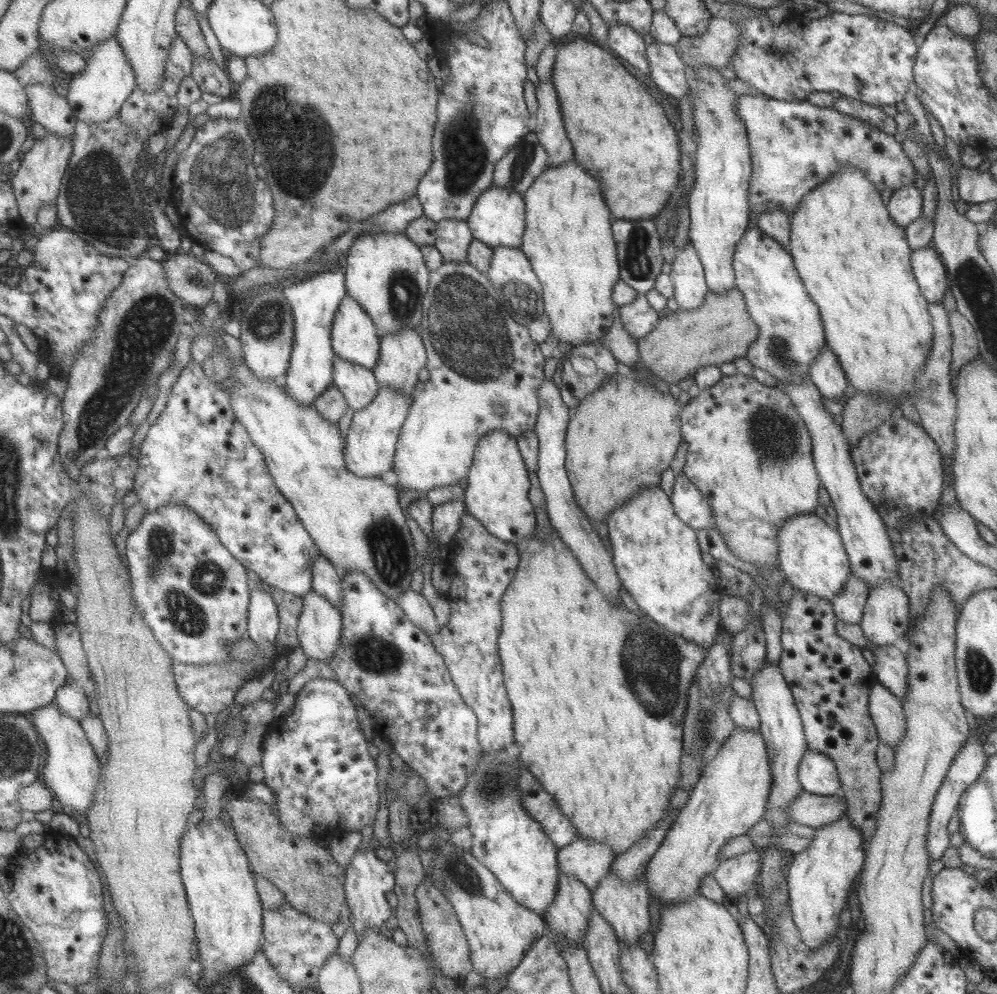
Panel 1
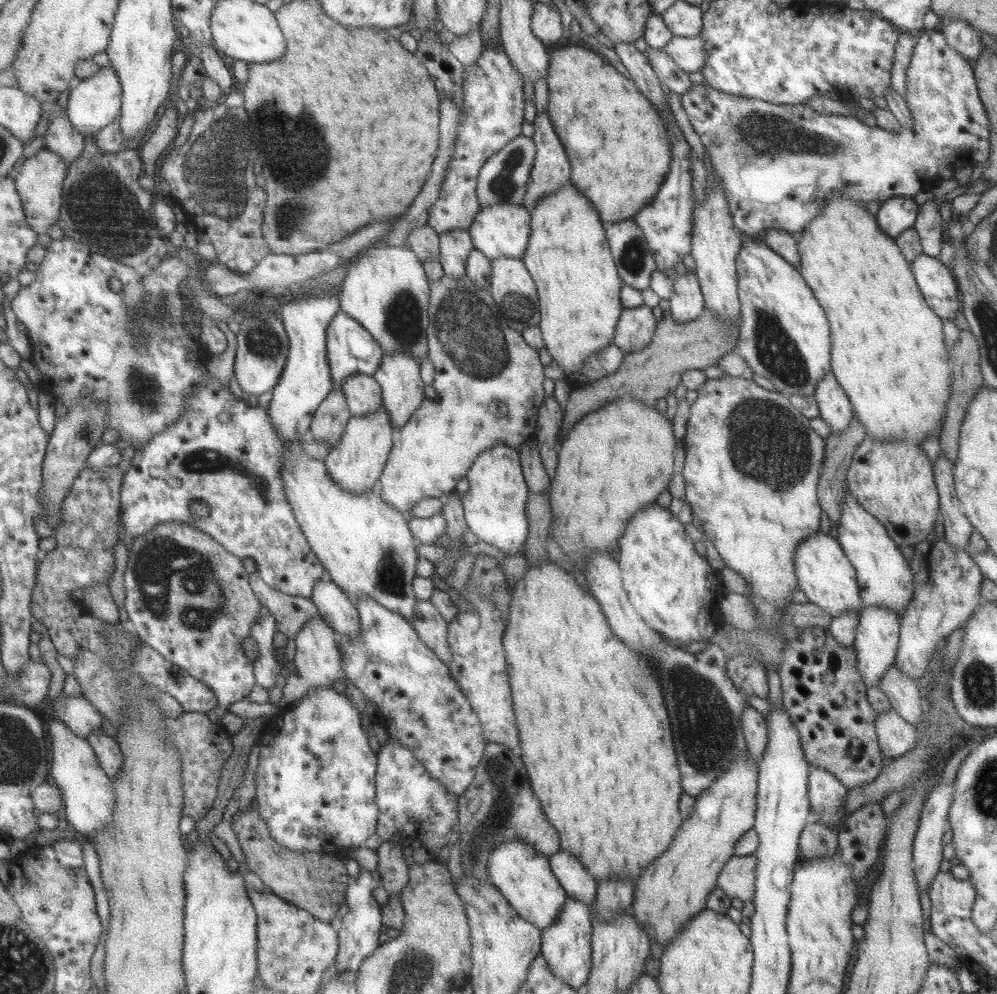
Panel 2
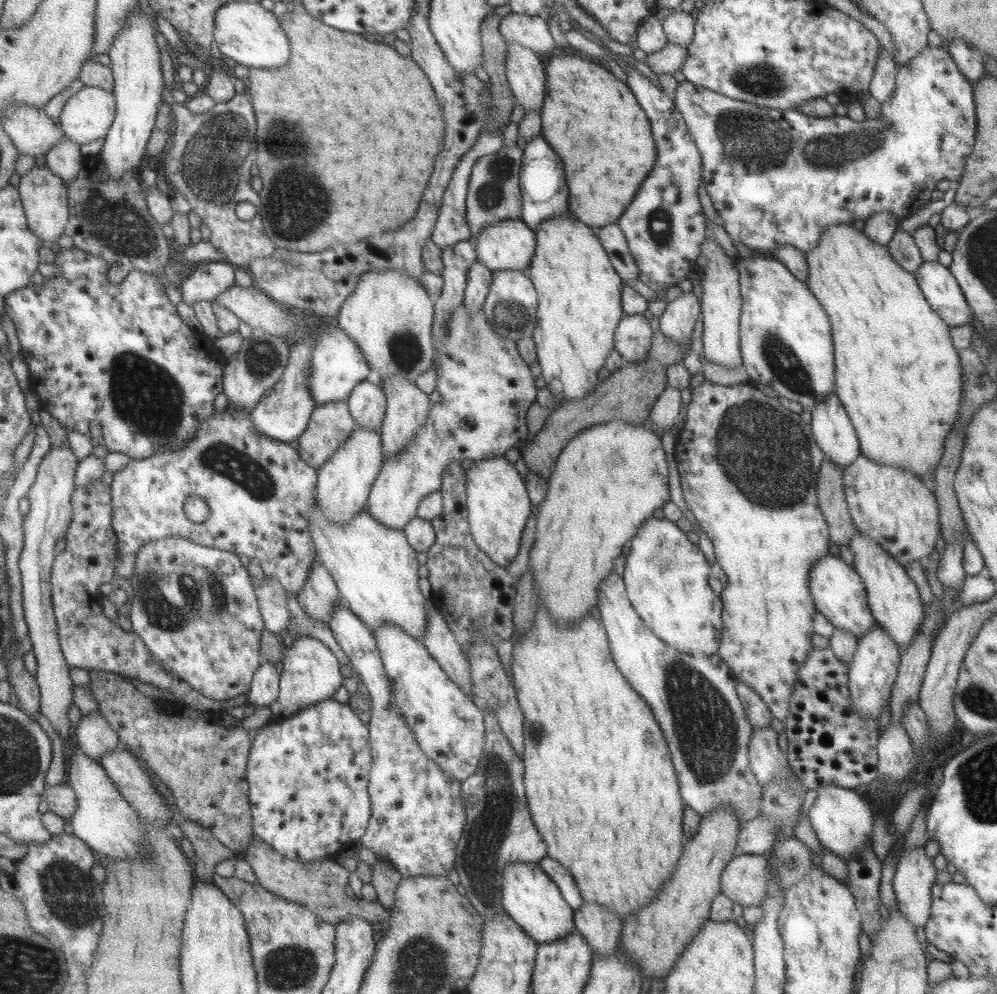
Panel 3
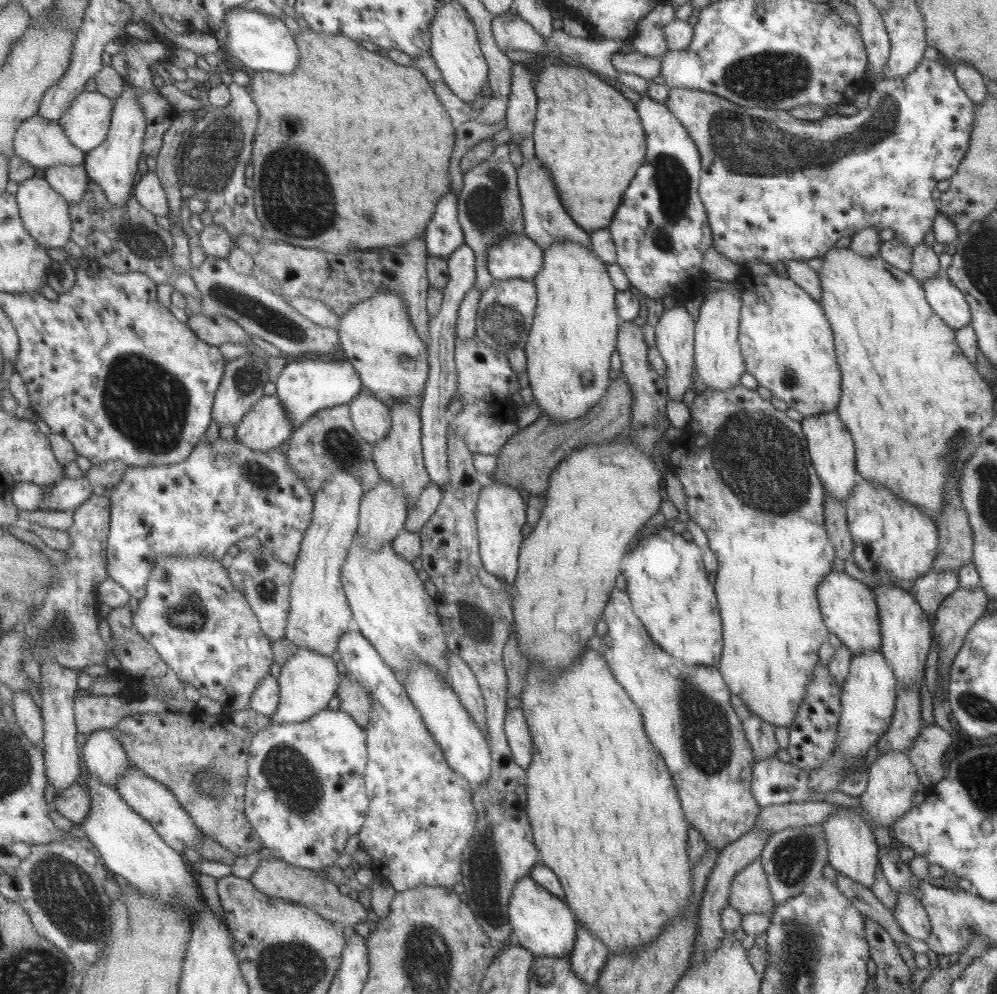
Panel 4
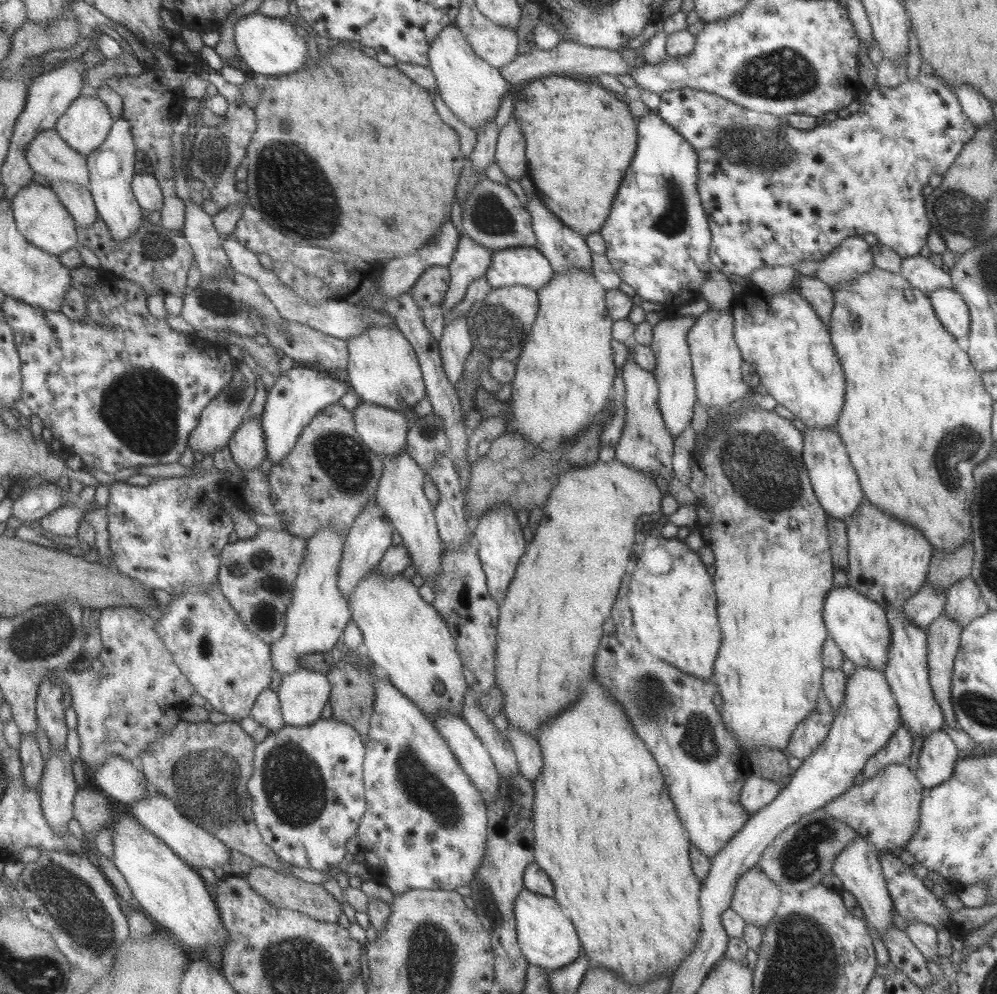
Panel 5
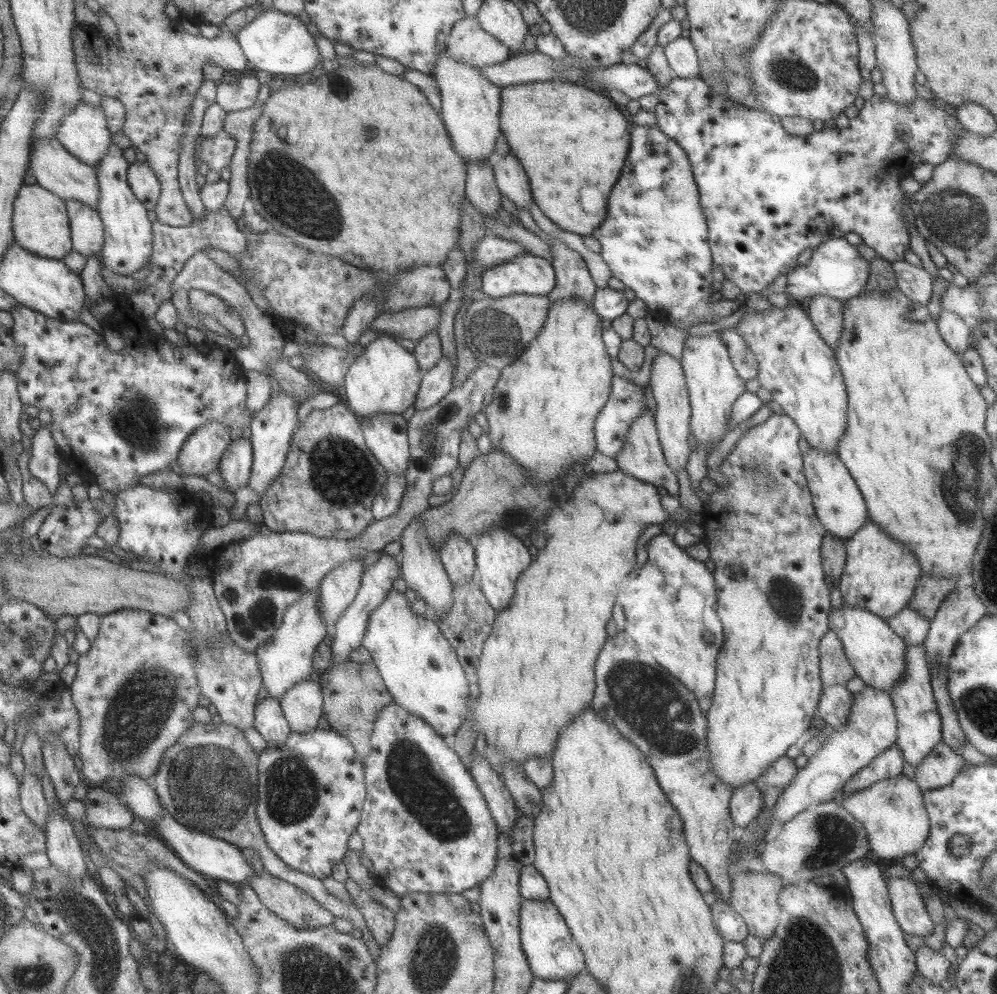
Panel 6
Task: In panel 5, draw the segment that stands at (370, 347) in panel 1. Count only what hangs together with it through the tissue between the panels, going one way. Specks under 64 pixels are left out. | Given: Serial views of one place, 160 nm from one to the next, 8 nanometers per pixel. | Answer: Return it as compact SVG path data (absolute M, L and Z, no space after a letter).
M303 366L291 367L275 379L276 381L272 387L266 391L265 403L260 414L260 429L263 432L265 451L267 451L266 459L271 465L281 461L281 458L287 456L291 449L295 447L295 442L303 427L318 413L318 410L325 408L327 405L337 403L338 398L347 392L347 384L338 379L335 374Z

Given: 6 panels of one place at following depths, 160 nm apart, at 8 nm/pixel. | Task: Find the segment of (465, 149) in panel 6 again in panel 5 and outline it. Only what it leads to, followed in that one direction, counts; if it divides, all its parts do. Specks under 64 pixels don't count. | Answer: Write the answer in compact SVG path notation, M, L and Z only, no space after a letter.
M455 22L444 27L443 31L431 41L428 50L428 67L434 74L437 92L445 103L445 107L449 108L459 121L469 126L475 133L478 132L480 126L494 120L503 95L509 93L511 87L500 75L498 69L481 60L471 50L463 33L455 27Z

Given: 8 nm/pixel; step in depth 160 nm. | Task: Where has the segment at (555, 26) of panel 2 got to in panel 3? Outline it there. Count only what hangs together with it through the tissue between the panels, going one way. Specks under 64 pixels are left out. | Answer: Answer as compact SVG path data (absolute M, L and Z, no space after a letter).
M508 13L499 22L499 32L503 41L519 43L529 50L540 54L549 52L555 47L549 33L549 22L537 16Z

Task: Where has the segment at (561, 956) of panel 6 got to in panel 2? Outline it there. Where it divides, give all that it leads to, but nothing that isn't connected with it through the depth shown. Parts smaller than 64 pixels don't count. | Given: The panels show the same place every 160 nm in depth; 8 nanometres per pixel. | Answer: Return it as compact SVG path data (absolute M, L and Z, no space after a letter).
M518 840L502 842L488 856L488 873L490 882L505 898L514 912L540 932L559 917L565 891L551 872L547 856L537 854L531 846Z

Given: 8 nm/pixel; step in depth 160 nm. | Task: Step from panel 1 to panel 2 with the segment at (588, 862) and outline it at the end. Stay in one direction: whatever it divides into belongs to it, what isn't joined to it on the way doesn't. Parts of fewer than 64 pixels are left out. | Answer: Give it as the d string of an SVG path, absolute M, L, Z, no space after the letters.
M557 851L548 856L553 876L565 891L579 902L591 903L597 892L597 882L576 856L565 851Z

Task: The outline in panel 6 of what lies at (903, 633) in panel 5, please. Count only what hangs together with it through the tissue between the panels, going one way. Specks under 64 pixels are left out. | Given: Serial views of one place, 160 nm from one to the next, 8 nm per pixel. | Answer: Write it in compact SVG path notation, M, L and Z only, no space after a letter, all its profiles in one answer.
M922 643L906 645L904 654L904 675L892 688L890 697L894 706L895 720L897 720L897 738L894 744L899 749L901 758L916 767L942 740L940 716L932 693L930 670L926 665L926 658Z

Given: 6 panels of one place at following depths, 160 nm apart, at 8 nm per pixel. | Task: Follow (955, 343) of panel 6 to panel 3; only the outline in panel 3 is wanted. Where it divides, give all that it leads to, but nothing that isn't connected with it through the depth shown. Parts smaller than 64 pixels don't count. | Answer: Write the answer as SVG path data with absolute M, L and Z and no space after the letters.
M923 261L914 277L924 299L946 325L952 328L974 322L972 310L946 266L937 261Z

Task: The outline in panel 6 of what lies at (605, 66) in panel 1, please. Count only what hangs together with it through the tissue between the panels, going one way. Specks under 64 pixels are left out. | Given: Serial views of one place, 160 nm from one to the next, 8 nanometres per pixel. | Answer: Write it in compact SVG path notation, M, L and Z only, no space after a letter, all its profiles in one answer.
M553 78L550 81L543 82L526 82L523 84L512 84L501 87L499 92L499 128L500 134L503 135L509 146L509 151L513 156L517 157L519 164L523 166L525 174L528 178L530 191L532 192L532 200L537 205L537 208L549 219L553 224L556 224L561 230L565 232L571 232L579 234L579 236L590 236L605 218L607 206L607 196L611 192L611 186L617 182L619 178L619 172L623 168L623 162L625 162L625 156L627 156L627 148L629 148L629 132L627 132L627 124L631 126L630 118L625 113L625 116L621 116L621 112L613 106L613 102L593 90L583 88L580 82L571 83L565 80L559 80Z

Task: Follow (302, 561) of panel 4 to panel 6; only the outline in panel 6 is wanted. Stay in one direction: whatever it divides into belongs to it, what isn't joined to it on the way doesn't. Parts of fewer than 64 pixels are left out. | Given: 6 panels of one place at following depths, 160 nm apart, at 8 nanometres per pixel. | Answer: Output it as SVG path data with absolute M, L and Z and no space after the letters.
M306 592L299 600L292 602L282 616L282 623L275 629L269 640L259 643L254 650L262 688L268 698L278 701L281 695L298 682L310 678L314 647L322 642L331 626L327 626L318 614L317 592Z

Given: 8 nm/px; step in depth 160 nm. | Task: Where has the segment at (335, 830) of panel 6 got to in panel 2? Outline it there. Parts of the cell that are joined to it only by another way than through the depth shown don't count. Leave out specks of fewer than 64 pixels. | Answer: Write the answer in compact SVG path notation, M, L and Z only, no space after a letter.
M320 686L306 693L306 695L293 705L286 709L284 713L275 713L264 725L258 737L259 746L257 766L254 774L254 800L256 800L256 811L266 822L269 835L278 842L283 848L293 852L323 852L337 854L345 846L362 845L376 829L377 815L379 814L375 802L375 783L374 776L376 771L376 752L370 747L364 721L360 719L360 714L353 704L339 693L335 693L332 687Z

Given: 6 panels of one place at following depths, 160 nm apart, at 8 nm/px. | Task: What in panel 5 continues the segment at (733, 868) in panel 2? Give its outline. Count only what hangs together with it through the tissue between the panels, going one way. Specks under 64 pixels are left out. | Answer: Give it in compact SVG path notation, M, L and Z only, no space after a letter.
M755 865L737 879L730 909L746 925L763 930L775 915L782 896L779 887Z

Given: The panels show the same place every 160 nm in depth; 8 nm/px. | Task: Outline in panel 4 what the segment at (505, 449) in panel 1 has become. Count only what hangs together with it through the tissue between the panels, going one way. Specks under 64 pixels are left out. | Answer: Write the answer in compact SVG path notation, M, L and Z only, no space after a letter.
M491 480L491 484L479 491L473 514L476 520L478 553L483 569L499 581L513 585L517 575L518 550L524 539L521 536L521 528L526 524L526 504L517 489Z

